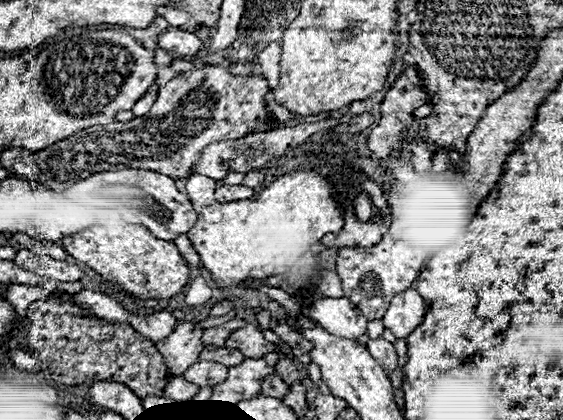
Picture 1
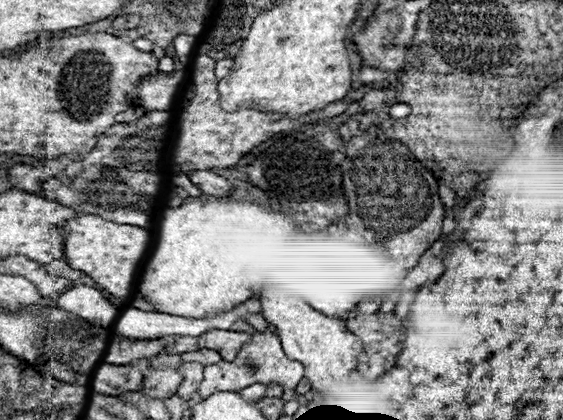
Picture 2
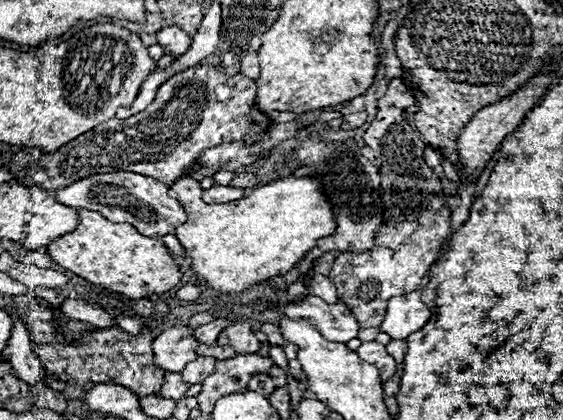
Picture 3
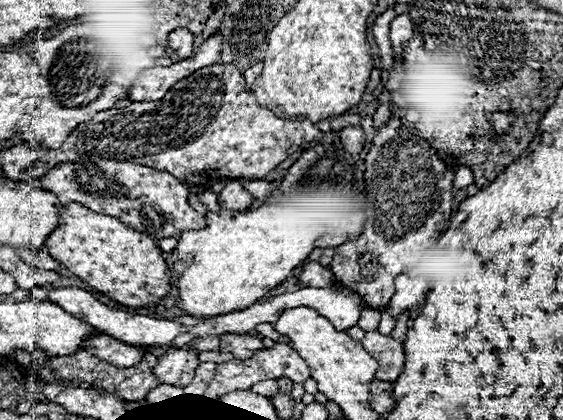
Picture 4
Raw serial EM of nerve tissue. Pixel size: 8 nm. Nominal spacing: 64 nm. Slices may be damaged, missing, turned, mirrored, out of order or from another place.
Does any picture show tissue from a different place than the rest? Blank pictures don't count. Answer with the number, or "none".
none

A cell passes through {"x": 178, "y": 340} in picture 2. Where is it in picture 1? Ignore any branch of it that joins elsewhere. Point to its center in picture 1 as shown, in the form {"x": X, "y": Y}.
{"x": 218, "y": 335}

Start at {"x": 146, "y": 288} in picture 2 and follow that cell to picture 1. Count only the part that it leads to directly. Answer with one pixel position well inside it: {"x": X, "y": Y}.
{"x": 254, "y": 238}

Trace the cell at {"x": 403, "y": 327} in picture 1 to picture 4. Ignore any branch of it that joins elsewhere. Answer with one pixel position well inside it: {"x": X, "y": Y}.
{"x": 410, "y": 289}

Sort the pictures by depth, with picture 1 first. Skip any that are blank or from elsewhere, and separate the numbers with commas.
1, 3, 4, 2

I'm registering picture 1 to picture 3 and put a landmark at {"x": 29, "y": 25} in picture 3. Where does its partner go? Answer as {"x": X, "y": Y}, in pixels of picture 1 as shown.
{"x": 9, "y": 31}

